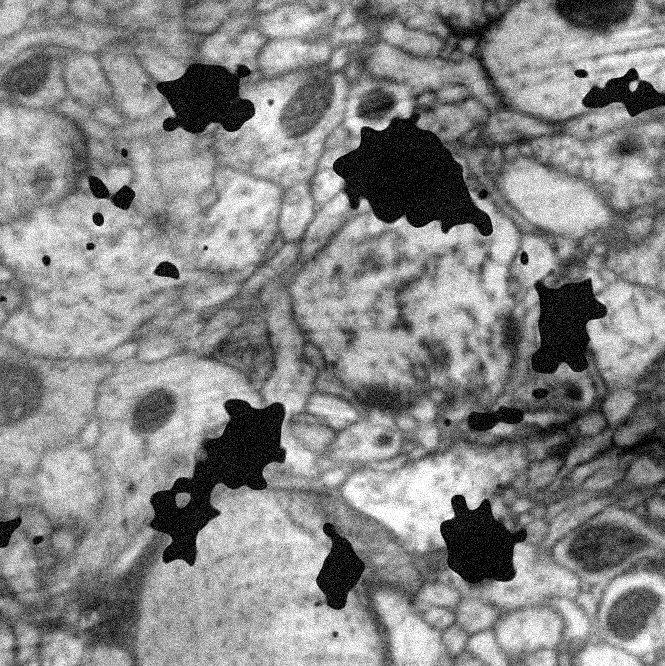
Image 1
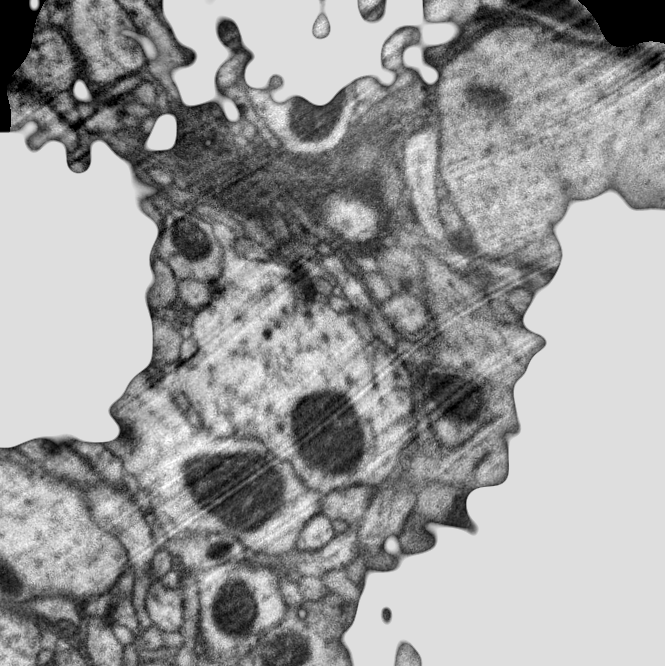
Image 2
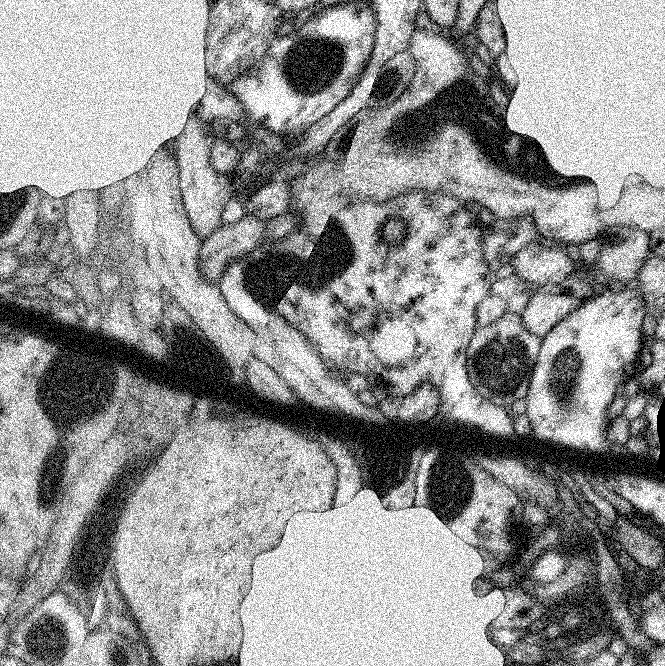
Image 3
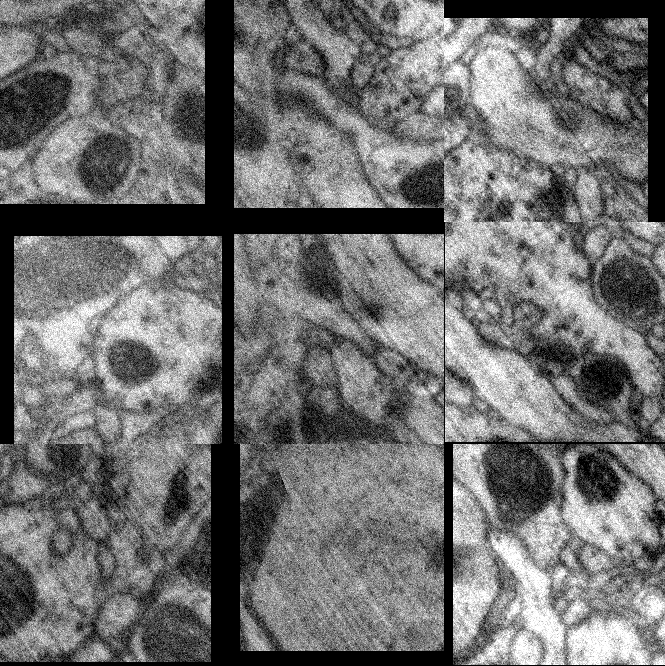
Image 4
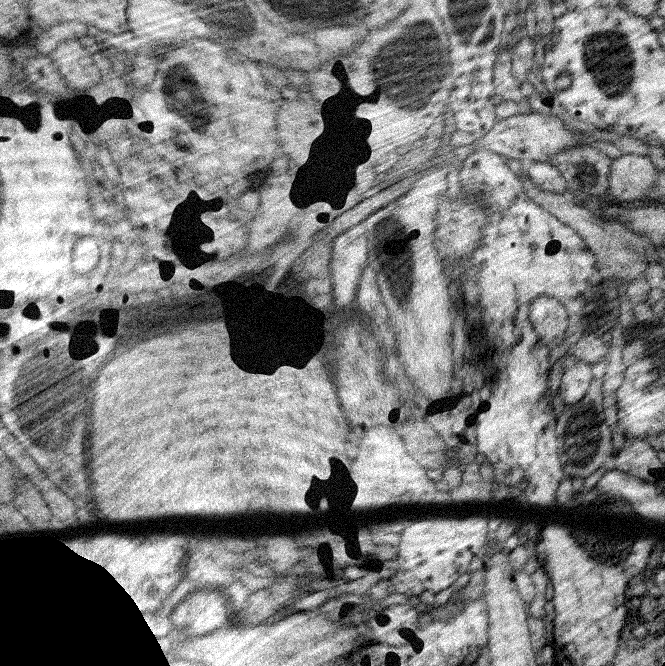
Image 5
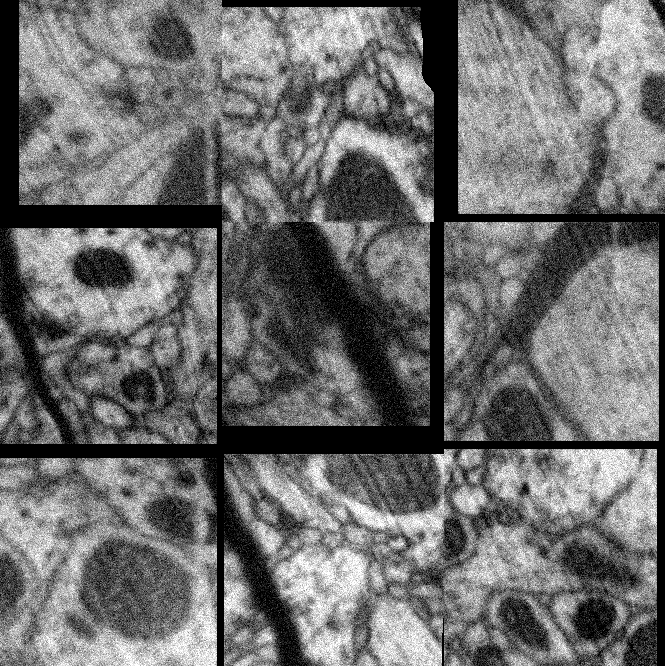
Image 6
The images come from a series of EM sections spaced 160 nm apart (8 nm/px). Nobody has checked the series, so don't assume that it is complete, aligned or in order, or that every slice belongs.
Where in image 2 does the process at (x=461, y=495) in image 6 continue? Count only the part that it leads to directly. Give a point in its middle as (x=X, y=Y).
(x=164, y=608)

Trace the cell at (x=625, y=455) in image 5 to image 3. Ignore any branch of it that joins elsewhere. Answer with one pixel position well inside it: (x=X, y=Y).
(x=546, y=312)

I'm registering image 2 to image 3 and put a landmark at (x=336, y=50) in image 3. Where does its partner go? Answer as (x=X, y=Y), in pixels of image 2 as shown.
(x=217, y=631)

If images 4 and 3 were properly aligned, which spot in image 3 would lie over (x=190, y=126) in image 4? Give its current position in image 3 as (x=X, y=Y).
(x=90, y=210)

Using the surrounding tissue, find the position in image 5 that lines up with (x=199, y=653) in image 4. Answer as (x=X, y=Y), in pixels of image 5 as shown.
(x=42, y=407)

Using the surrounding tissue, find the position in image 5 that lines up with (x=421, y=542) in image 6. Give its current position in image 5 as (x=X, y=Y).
(x=584, y=603)

